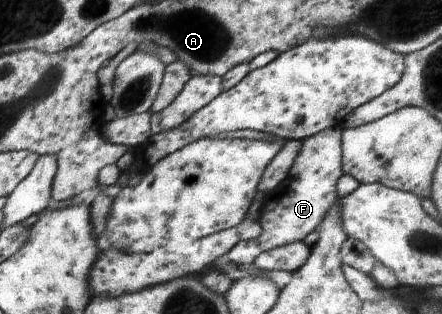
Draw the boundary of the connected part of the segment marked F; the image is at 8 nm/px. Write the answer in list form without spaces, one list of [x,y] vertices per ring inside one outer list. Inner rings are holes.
[[[343,127],[324,129],[315,137],[302,140],[302,148],[297,159],[292,161],[292,170],[283,183],[267,193],[260,209],[258,222],[262,234],[255,239],[262,251],[280,245],[302,242],[326,217],[326,213],[337,201],[337,183],[345,170],[342,168],[342,131]]]

